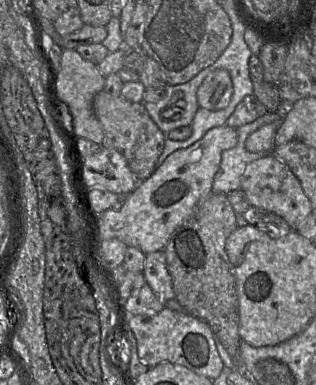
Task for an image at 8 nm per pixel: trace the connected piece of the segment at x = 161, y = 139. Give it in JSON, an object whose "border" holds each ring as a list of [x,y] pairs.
{"border":[[[103,90],[94,97],[92,107],[104,130],[101,147],[119,151],[126,158],[138,182],[149,178],[156,169],[157,160],[164,149],[166,135],[152,120],[143,103],[129,101],[121,95],[113,96]]]}

